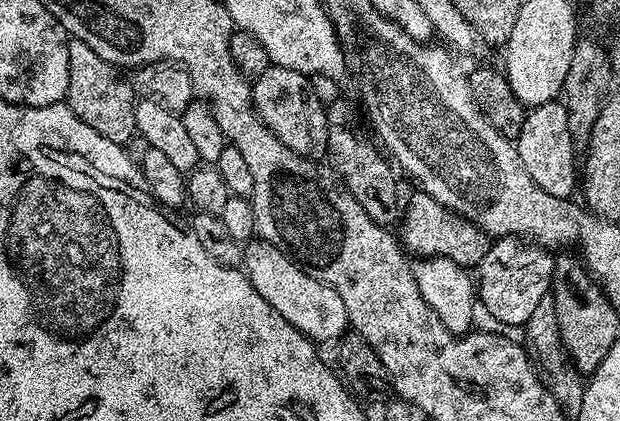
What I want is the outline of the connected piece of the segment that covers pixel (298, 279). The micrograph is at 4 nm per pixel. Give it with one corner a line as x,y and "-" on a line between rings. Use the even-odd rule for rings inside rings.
254,238
244,245
243,271
246,278
259,290
262,298
267,298
291,326
308,336
314,342
330,340
336,342
345,335
349,328
347,310
343,306
343,298
335,294
335,290
329,284
319,282
311,278
297,265
283,250
279,250
271,242

